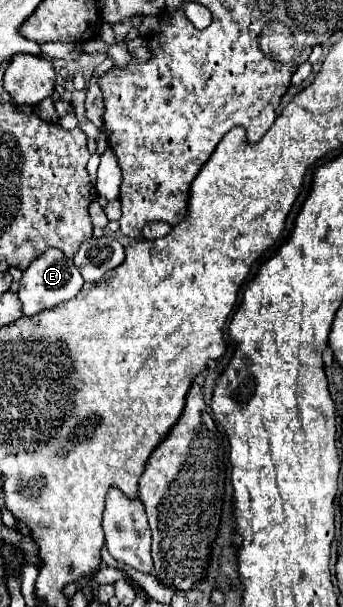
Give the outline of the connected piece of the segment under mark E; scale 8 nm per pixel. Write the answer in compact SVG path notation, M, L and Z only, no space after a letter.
M47 250L43 252L35 262L31 262L31 266L23 272L21 284L19 284L19 300L23 304L23 314L25 316L35 316L37 312L45 310L45 308L53 308L57 304L63 304L65 300L73 298L83 286L83 278L77 270L77 266L73 264L71 258L67 258L61 250Z

